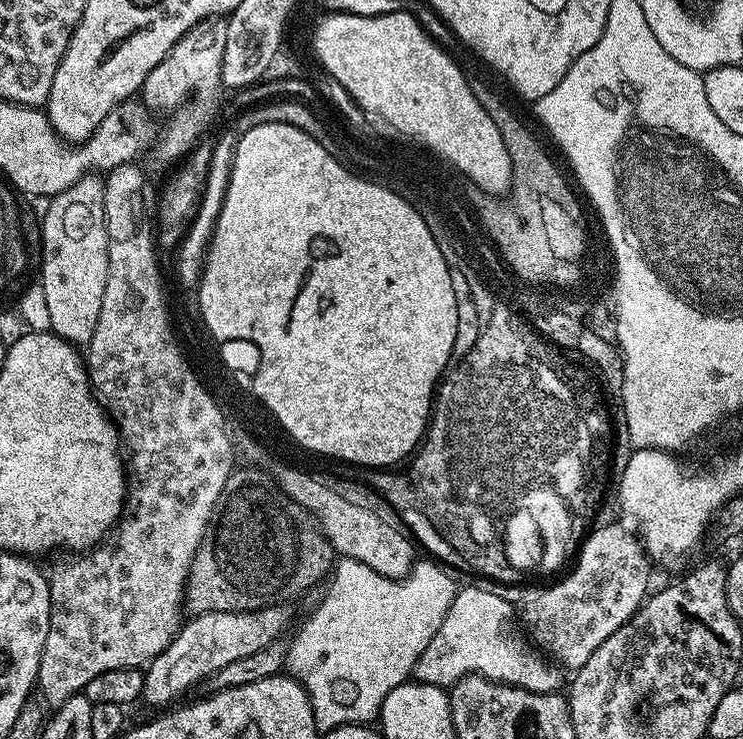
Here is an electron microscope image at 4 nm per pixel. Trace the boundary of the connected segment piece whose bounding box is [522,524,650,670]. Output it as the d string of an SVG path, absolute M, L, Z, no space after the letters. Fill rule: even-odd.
M616 524L591 532L579 545L576 569L565 580L530 593L524 612L522 608L522 624L535 647L569 670L584 665L586 658L640 609L650 592L650 561L643 543Z

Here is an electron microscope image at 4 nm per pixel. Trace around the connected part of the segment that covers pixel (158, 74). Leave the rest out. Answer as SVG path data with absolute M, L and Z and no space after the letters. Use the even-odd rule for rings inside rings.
M224 18L198 22L198 26L178 38L170 54L166 54L166 58L150 70L142 89L142 103L149 113L161 112L164 116L172 116L168 120L168 128L159 129L150 148L150 156L158 163L175 165L183 161L207 133L204 131L216 112L216 91L222 88L220 71L226 50L227 29L228 21ZM191 96L192 100L188 100Z

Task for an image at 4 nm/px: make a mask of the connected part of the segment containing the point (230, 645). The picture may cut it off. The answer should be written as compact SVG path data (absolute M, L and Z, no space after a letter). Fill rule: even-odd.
M271 604L269 608L259 608L253 612L201 612L191 617L192 621L181 623L180 632L143 669L143 703L156 710L164 710L175 705L183 692L188 692L192 684L207 681L222 666L246 658L262 646L270 646L281 639L292 620L291 607L288 604Z

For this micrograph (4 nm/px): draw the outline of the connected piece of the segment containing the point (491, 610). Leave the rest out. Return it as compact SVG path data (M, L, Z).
M472 584L469 588L461 587L457 591L448 617L442 622L438 634L434 634L430 646L422 650L418 662L412 667L411 679L448 690L462 677L479 674L487 680L496 681L497 684L513 684L516 688L525 688L531 692L555 692L561 687L559 671L561 672L561 669L553 666L547 655L541 654L534 647L533 641L526 635L518 619L517 609L516 612L512 609L512 604L507 598L491 592L488 588L479 588L478 585Z

